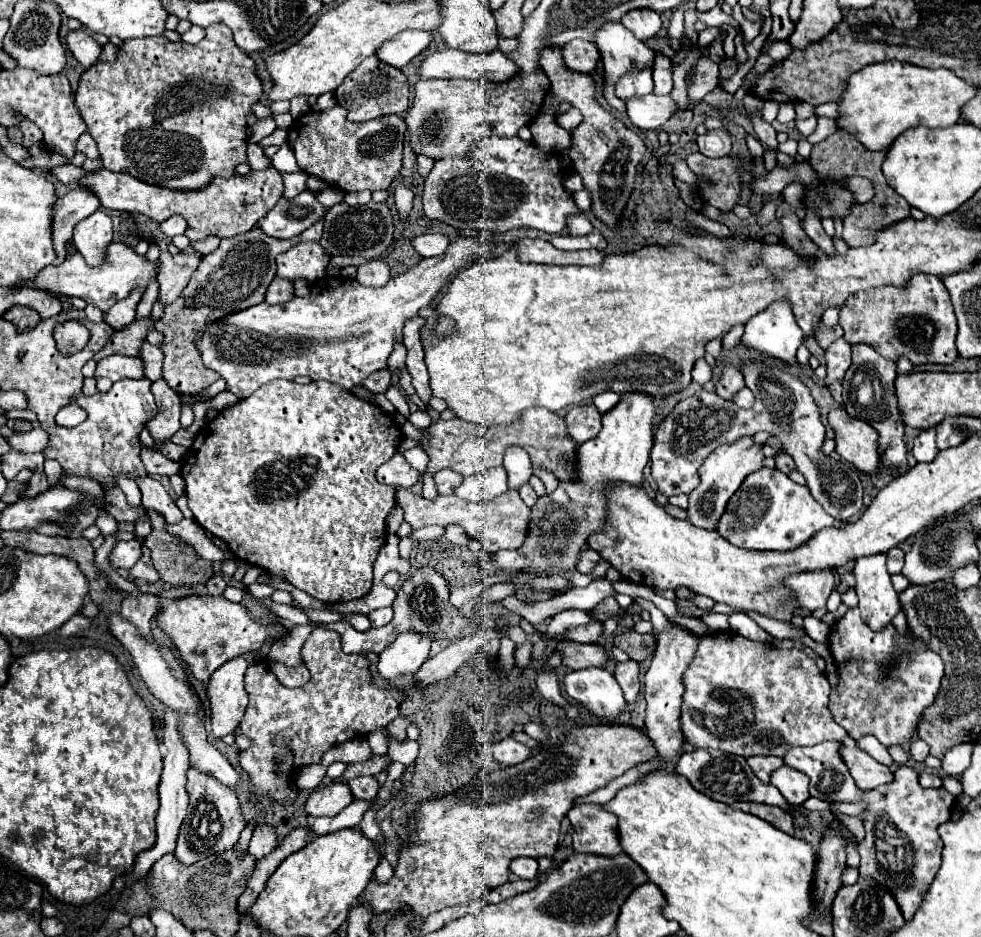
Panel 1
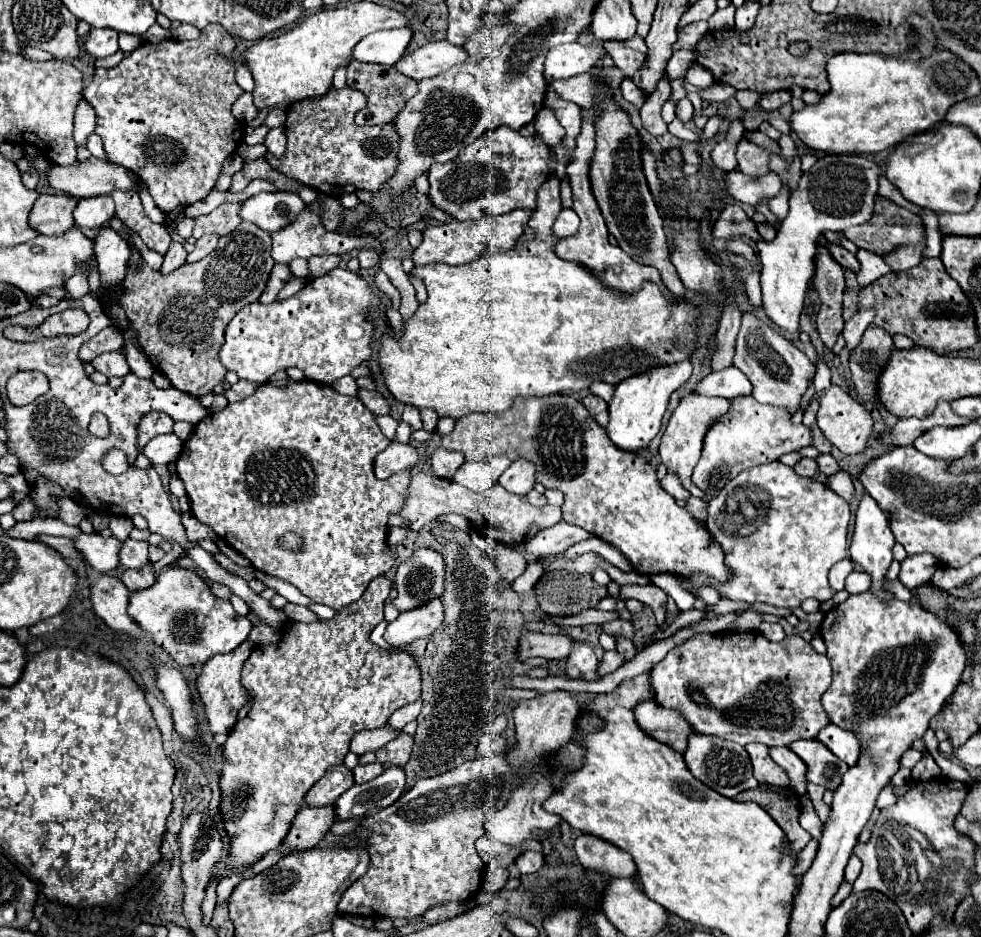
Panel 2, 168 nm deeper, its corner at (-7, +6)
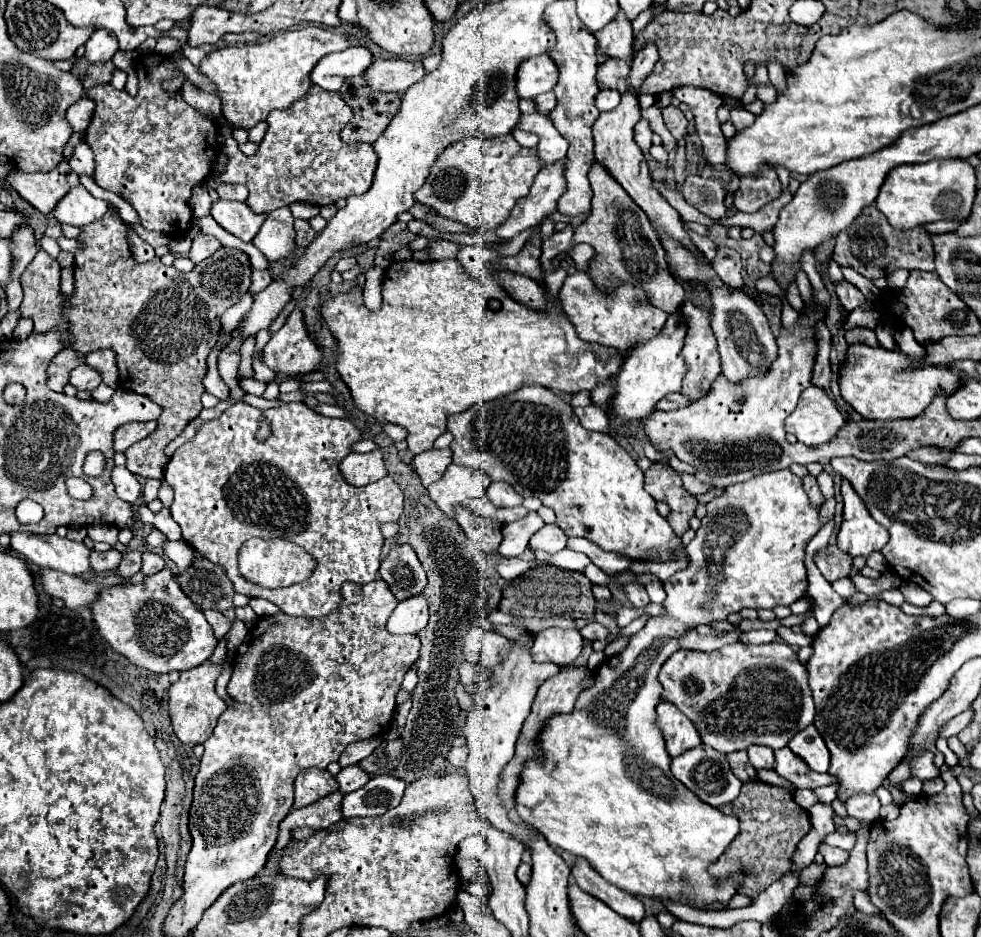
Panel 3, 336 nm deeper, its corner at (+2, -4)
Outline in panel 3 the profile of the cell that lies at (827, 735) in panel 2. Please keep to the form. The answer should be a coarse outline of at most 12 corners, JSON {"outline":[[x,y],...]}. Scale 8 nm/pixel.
{"outline":[[812,725],[786,747],[812,771],[828,771],[830,753]]}

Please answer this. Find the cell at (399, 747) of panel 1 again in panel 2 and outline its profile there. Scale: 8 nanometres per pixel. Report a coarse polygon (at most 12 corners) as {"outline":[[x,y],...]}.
{"outline":[[403,767],[353,785],[335,801],[339,821],[377,813],[405,789]]}

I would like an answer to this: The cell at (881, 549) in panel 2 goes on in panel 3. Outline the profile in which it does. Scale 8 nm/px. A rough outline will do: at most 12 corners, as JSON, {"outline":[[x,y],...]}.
{"outline":[[842,479],[838,547],[868,557],[888,543],[860,495]]}

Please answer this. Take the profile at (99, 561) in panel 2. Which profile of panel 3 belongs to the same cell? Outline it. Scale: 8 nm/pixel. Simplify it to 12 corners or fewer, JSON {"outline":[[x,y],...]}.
{"outline":[[12,533],[10,547],[38,567],[90,571],[90,549],[58,535]]}

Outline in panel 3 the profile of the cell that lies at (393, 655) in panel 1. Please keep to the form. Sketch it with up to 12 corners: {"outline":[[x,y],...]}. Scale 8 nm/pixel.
{"outline":[[422,595],[398,601],[386,629],[420,633],[428,621]]}

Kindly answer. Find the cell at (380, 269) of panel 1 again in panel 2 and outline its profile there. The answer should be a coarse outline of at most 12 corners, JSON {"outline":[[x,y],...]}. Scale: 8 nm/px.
{"outline":[[361,251],[361,269],[373,269],[379,263],[375,251]]}

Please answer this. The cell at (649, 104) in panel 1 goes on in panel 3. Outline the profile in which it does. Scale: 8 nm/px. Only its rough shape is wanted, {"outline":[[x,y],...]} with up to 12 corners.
{"outline":[[602,89],[596,95],[598,111],[612,111],[620,103],[620,93]]}

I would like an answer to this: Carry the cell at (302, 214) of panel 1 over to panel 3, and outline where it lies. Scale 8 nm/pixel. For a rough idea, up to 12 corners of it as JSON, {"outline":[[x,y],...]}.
{"outline":[[218,199],[210,217],[242,241],[252,241],[266,215],[246,203]]}

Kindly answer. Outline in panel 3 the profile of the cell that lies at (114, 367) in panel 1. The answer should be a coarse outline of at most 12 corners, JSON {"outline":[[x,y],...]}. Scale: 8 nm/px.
{"outline":[[82,363],[70,371],[68,383],[76,389],[96,389],[102,377]]}

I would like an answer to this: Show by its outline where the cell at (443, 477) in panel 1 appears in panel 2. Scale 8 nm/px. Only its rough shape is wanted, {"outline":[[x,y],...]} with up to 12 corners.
{"outline":[[437,449],[431,457],[433,475],[453,479],[465,463],[463,453]]}

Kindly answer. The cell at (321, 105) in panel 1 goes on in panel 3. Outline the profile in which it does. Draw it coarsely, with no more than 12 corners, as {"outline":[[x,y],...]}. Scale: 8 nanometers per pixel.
{"outline":[[366,47],[326,55],[310,71],[312,85],[338,91],[372,63]]}

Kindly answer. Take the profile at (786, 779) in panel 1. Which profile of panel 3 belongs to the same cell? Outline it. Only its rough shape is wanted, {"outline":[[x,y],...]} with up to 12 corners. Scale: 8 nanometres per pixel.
{"outline":[[764,745],[748,747],[756,769],[774,767],[774,751]]}

